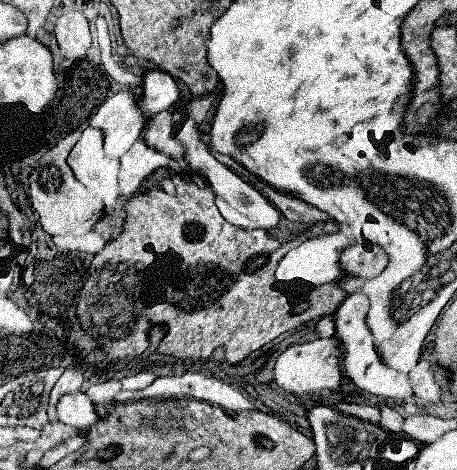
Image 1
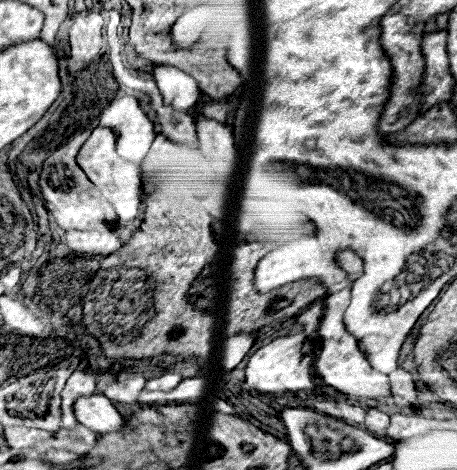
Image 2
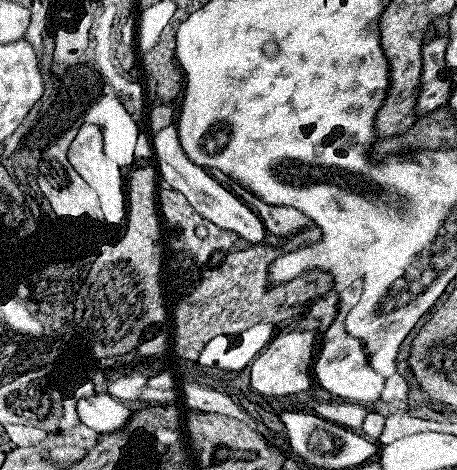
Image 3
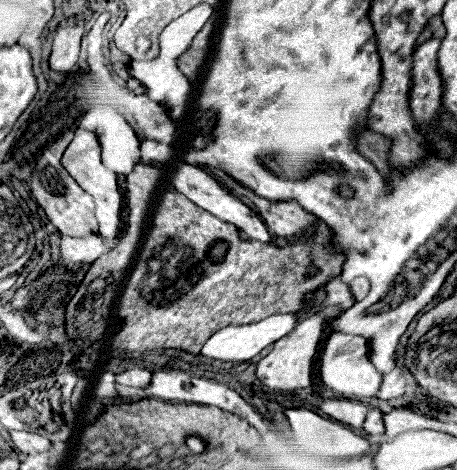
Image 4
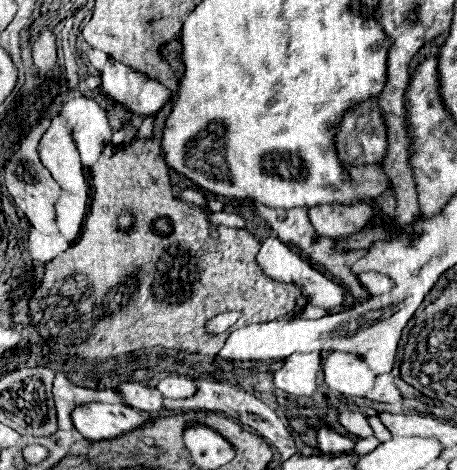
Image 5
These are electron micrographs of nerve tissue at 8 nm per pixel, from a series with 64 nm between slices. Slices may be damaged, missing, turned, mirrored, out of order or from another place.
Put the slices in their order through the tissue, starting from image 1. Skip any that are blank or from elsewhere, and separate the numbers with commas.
1, 2, 3, 4, 5

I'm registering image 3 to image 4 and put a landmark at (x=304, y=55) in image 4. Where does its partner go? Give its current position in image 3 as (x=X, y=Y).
(x=303, y=60)

